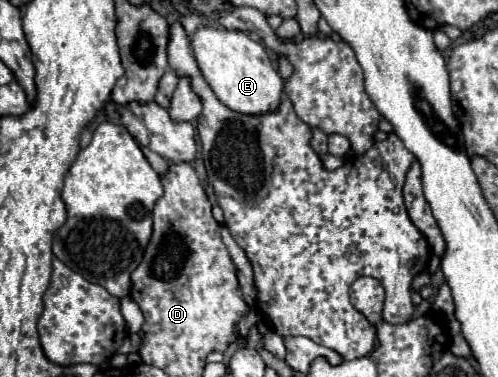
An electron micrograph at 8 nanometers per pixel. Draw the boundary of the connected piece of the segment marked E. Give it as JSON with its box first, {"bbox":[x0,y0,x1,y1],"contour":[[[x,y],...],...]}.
{"bbox":[190,26,284,114],"contour":[[[202,26],[190,38],[190,46],[194,46],[194,58],[204,80],[222,104],[244,114],[260,114],[276,108],[276,100],[284,94],[284,82],[260,42],[250,40],[248,34],[238,30]]]}

